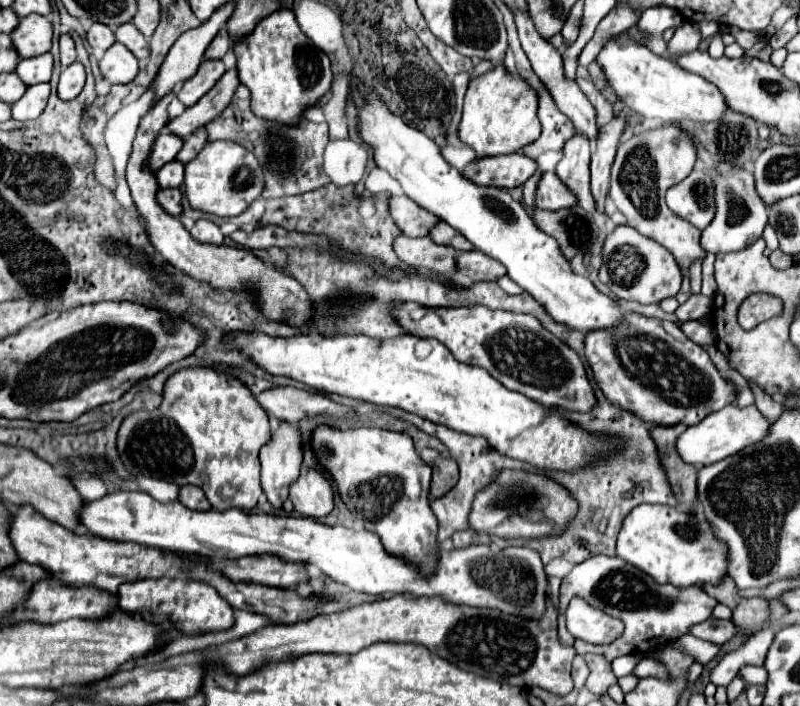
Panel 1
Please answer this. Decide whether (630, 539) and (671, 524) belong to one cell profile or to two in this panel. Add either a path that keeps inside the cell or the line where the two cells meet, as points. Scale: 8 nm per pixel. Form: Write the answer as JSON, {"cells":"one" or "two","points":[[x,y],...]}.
{"cells":"one","points":[[652,532]]}

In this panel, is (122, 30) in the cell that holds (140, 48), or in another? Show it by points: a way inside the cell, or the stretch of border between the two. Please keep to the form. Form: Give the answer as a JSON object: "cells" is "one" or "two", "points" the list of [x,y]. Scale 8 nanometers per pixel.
{"cells":"one","points":[[130,42]]}

